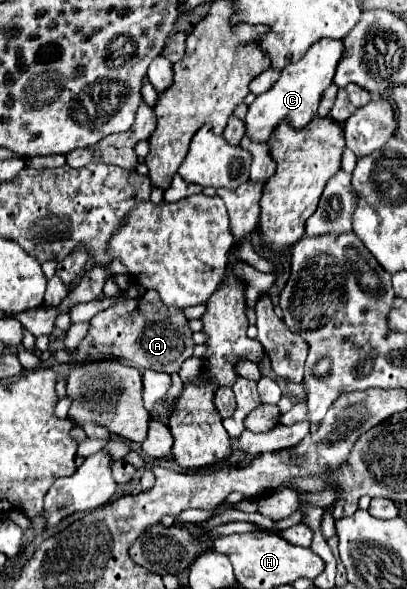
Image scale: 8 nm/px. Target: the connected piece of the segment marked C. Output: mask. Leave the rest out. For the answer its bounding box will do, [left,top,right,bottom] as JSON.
[244,40,342,144]

